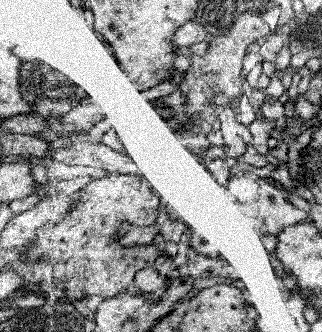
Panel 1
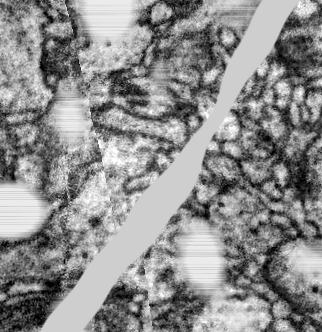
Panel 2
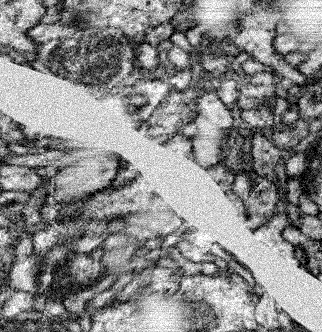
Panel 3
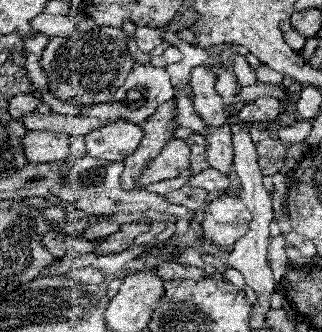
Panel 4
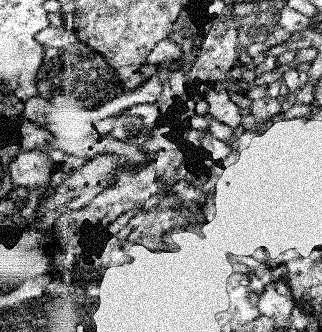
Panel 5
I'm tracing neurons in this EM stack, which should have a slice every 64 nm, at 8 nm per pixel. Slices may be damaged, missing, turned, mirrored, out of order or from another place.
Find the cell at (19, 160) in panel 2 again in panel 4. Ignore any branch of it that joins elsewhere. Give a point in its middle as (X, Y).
(39, 146)

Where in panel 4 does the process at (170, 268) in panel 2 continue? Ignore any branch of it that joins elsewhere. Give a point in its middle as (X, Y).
(130, 313)

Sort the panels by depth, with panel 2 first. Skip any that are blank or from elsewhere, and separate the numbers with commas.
2, 1, 5, 3, 4

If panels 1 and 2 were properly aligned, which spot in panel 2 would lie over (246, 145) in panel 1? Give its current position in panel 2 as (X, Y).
(232, 157)

